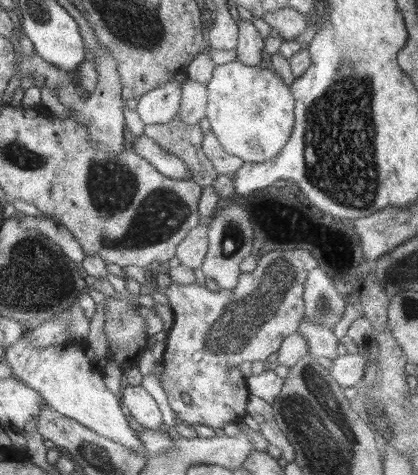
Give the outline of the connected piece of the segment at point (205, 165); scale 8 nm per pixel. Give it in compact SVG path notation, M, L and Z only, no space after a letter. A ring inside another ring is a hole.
M176 115L166 124L146 125L144 135L156 141L166 152L181 158L198 186L204 188L216 180L216 169L202 148L204 132L199 124L182 122Z

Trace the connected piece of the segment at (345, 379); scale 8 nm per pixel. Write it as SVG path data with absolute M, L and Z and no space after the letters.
M348 353L336 357L329 370L332 378L342 387L359 388L363 382L366 357L361 353Z

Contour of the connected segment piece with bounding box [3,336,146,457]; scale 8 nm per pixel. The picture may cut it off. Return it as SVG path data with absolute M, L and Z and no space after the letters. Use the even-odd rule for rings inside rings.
M20 337L4 348L7 364L13 374L44 398L45 402L64 416L73 418L81 426L118 442L120 446L134 450L146 457L146 447L137 431L130 428L126 416L120 409L120 399L112 394L104 382L101 360L86 344L74 340L44 348L34 346L26 337Z

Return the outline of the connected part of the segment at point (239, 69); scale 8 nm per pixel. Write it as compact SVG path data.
M240 61L215 65L212 78L206 85L207 111L205 116L210 122L211 131L228 154L255 164L272 160L280 154L295 125L294 98L292 98L290 88L282 80L283 78L274 74L274 71L261 68L260 65L248 66Z

